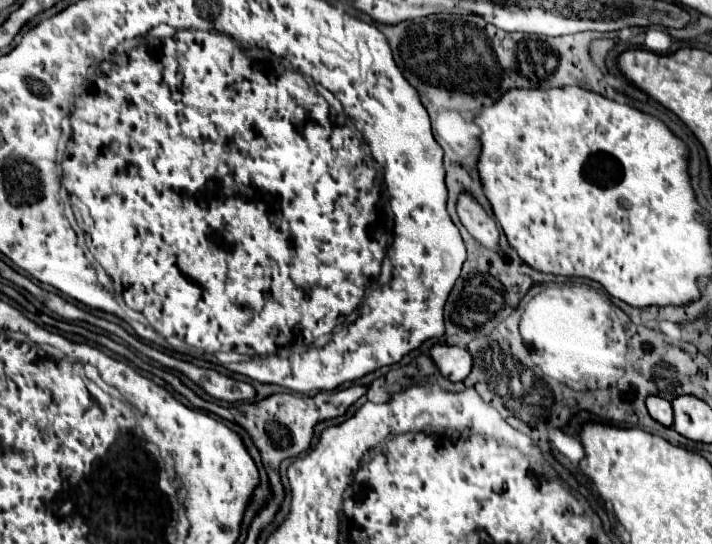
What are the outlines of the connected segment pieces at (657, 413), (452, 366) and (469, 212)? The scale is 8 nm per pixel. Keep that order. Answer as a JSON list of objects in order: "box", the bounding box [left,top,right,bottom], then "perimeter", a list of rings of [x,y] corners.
[{"box":[647,396,673,426],"perimeter":[[[649,396],[647,398],[647,410],[649,414],[665,424],[665,426],[671,426],[673,424],[673,408],[671,408],[671,402],[665,400],[665,398],[659,398],[659,396]]]},{"box":[429,344,471,382],"perimeter":[[[435,344],[431,346],[429,356],[433,364],[439,368],[439,372],[451,382],[461,382],[471,372],[471,354],[465,348]]]},{"box":[457,192,503,256],"perimeter":[[[461,192],[457,198],[457,216],[461,220],[461,224],[469,230],[469,234],[483,244],[485,248],[497,252],[503,256],[503,250],[499,246],[499,228],[495,224],[495,220],[485,212],[485,208],[469,194],[469,192]]]}]

